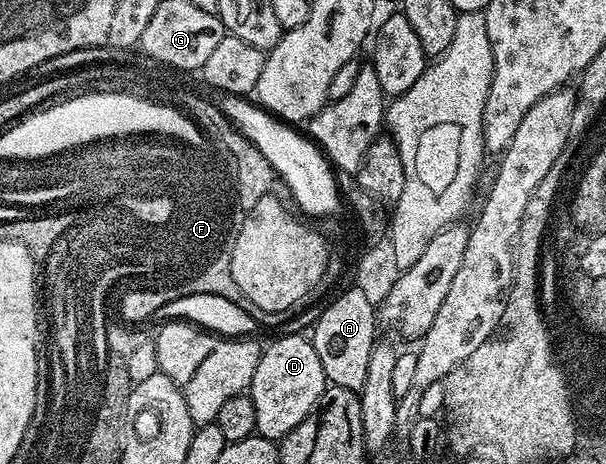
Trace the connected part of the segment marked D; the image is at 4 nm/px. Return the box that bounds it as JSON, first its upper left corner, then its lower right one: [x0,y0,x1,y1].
[249,334,329,443]

